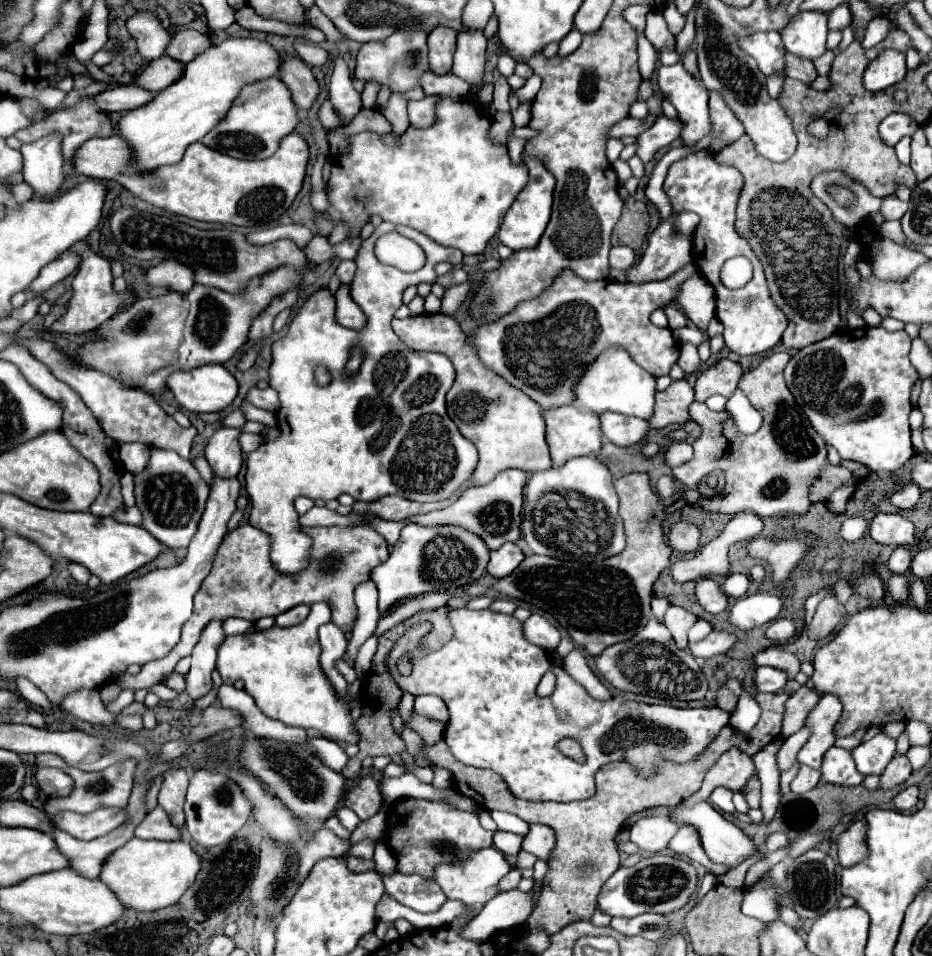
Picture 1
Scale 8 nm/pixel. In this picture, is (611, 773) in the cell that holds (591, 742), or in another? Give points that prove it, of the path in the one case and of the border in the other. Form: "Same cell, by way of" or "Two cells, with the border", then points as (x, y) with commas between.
Two cells, with the border (582, 800), (591, 798), (596, 794), (596, 774), (606, 764), (629, 763), (641, 777), (651, 777)

